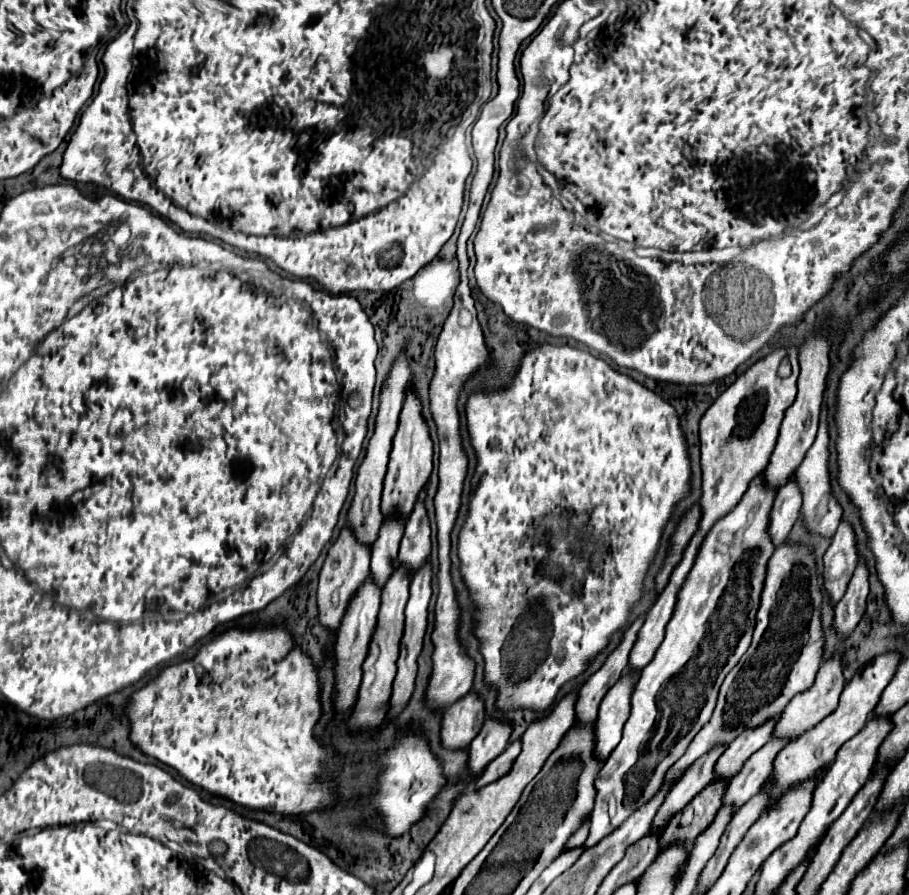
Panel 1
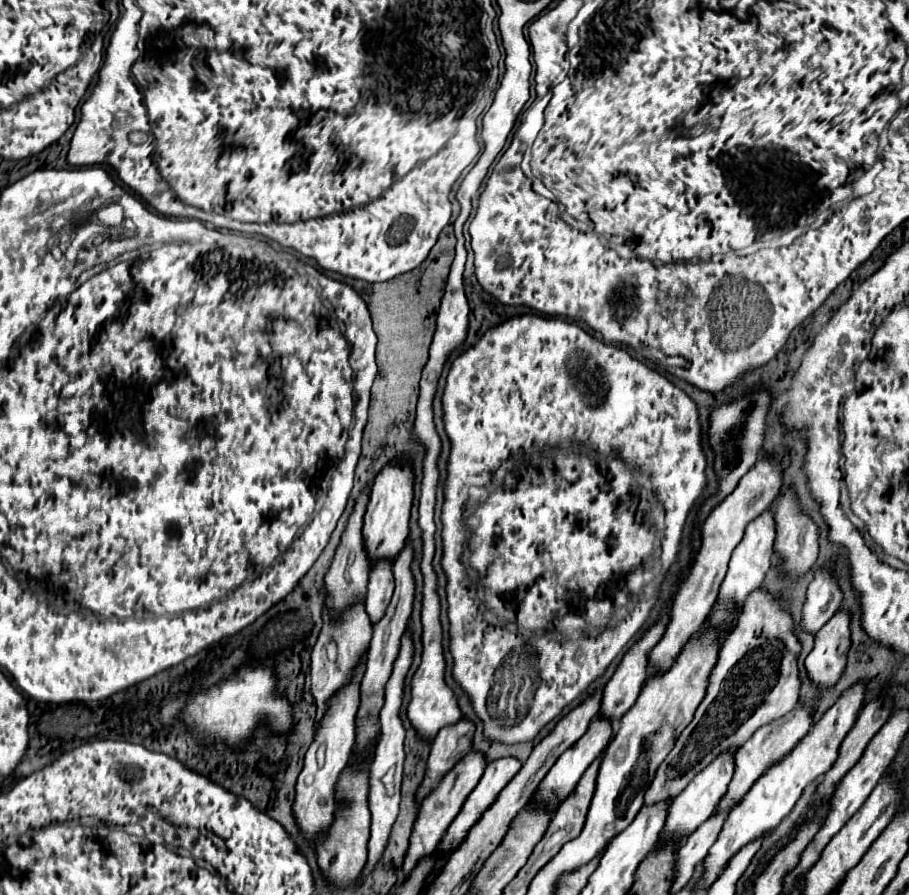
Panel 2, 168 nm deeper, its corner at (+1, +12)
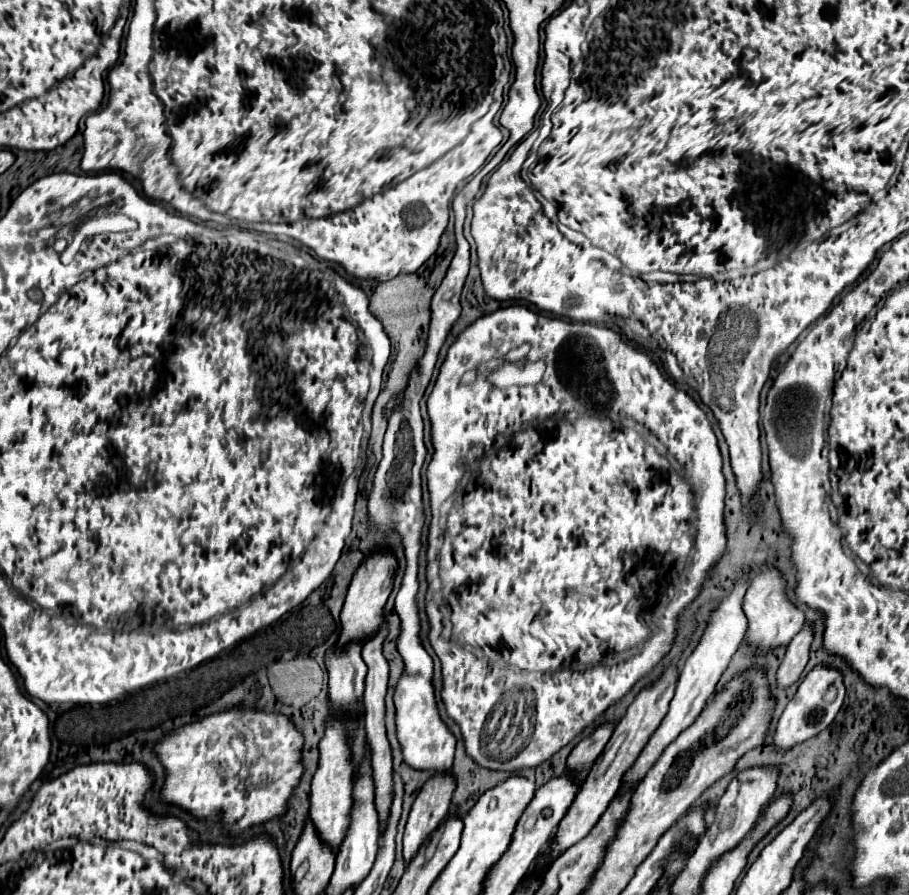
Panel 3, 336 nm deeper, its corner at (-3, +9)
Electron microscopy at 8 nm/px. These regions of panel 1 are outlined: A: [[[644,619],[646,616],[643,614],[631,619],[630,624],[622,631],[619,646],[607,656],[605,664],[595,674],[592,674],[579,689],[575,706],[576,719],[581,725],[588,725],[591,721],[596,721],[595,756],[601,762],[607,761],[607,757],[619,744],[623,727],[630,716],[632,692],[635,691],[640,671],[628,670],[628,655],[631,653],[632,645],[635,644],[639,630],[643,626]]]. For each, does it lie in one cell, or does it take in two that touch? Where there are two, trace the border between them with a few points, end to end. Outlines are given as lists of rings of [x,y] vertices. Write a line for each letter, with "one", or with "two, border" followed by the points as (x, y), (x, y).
A: two, border (627, 669), (601, 698), (598, 704), (596, 720)

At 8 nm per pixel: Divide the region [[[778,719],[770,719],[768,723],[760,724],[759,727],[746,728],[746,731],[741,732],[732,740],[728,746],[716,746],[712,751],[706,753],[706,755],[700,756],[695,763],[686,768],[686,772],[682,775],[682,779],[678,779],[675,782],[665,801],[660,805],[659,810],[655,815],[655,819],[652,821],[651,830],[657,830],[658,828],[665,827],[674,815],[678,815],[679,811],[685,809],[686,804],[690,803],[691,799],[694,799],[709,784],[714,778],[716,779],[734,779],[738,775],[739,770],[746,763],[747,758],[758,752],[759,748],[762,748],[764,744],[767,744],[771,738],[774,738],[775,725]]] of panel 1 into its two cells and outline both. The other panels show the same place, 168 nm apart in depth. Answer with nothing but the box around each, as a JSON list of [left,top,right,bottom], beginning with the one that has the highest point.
[[713,718,777,779],[651,746,727,830]]

